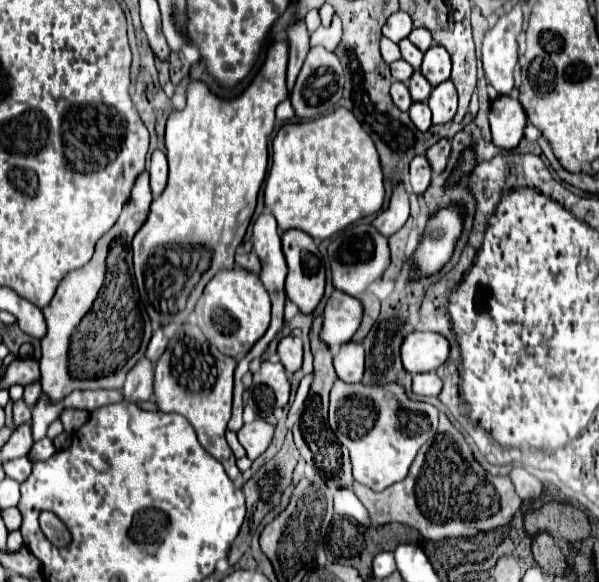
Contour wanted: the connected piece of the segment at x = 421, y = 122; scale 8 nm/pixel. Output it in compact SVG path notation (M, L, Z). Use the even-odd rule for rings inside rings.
M415 102L409 110L409 116L421 132L427 132L431 128L431 110L429 110L427 102Z

